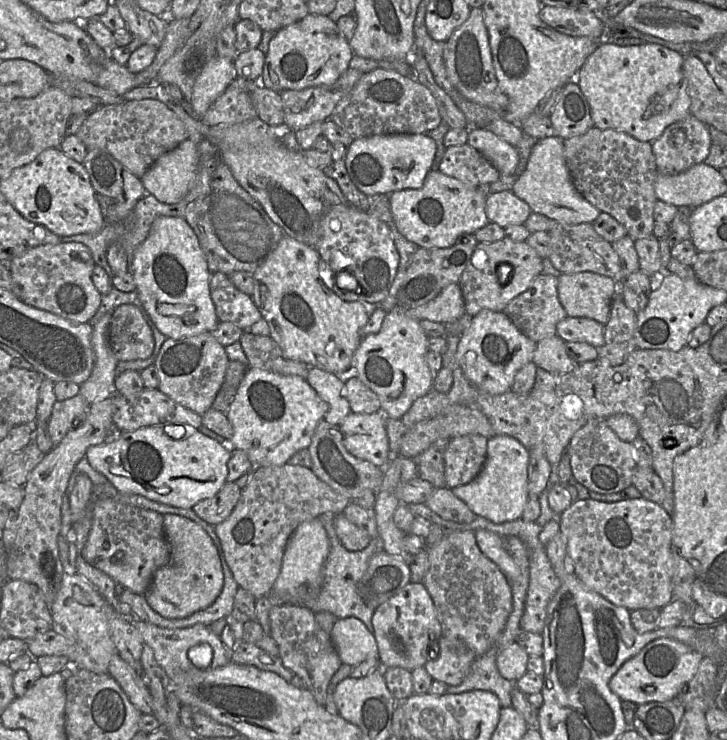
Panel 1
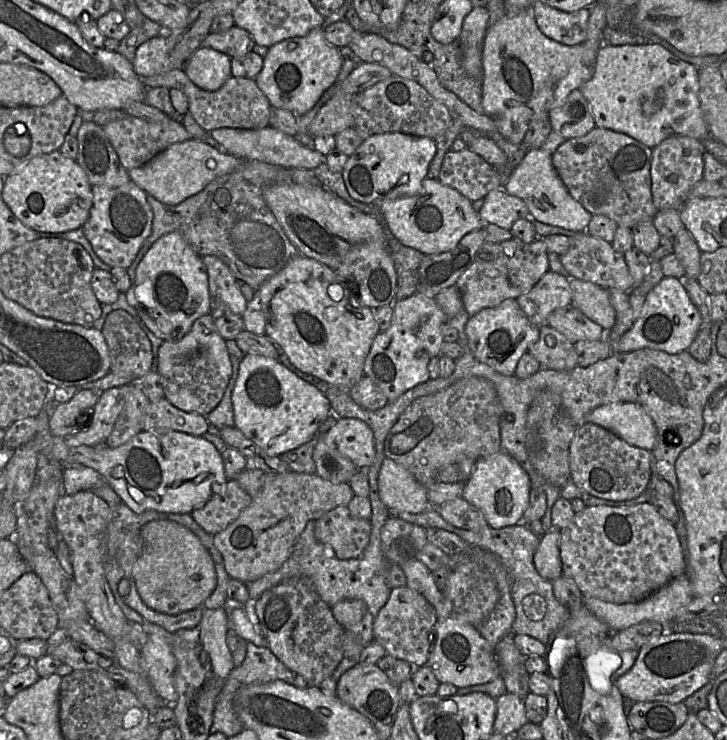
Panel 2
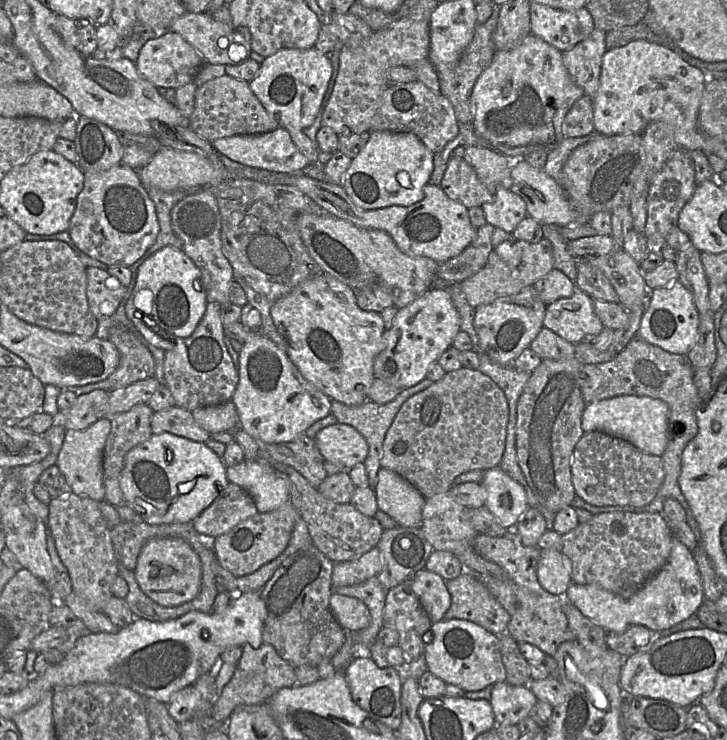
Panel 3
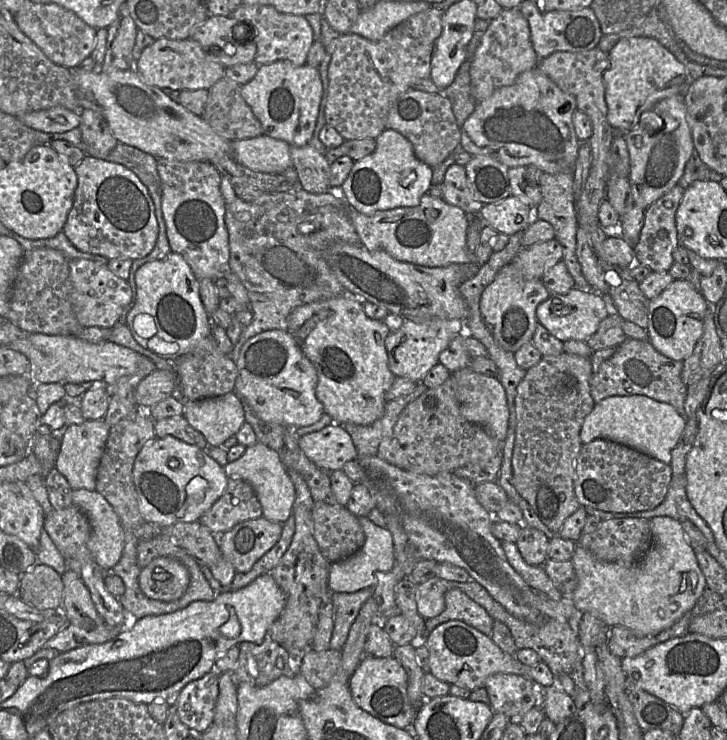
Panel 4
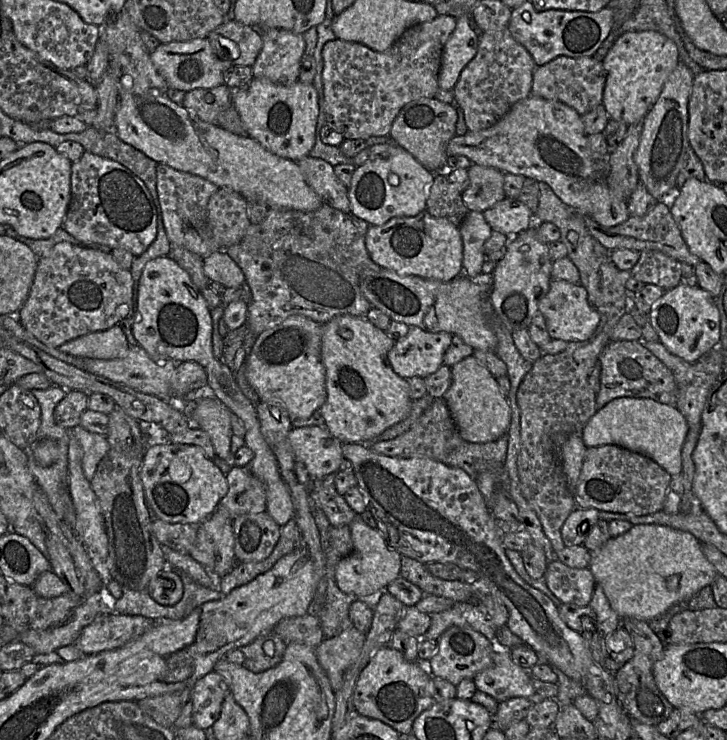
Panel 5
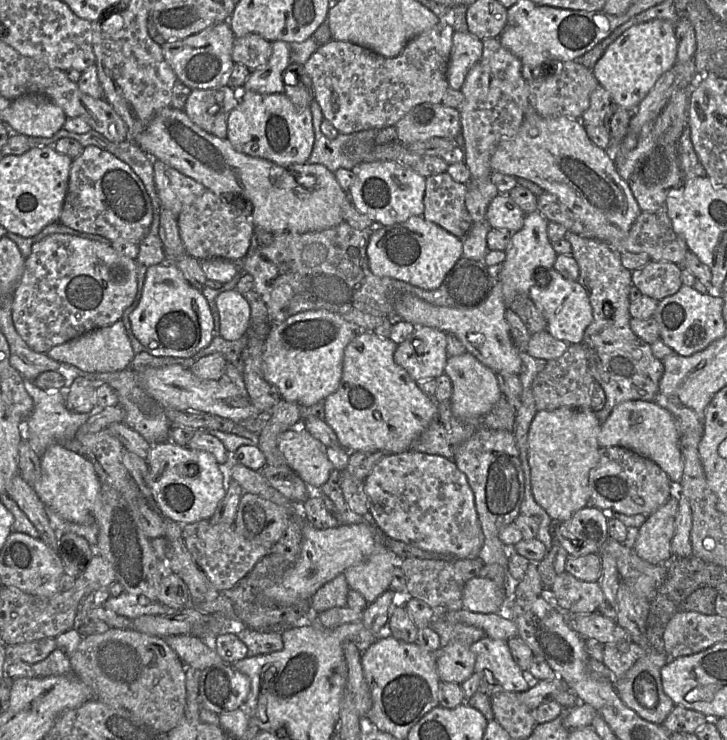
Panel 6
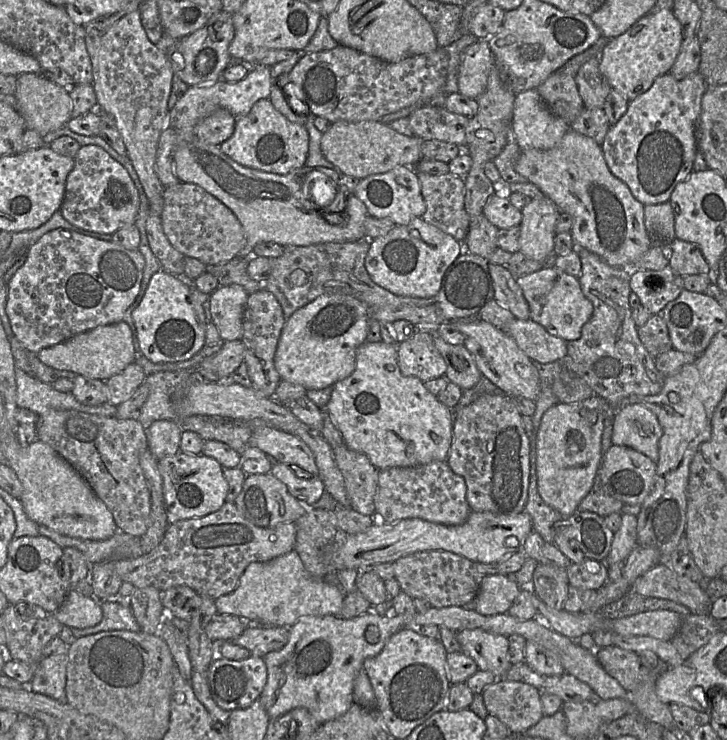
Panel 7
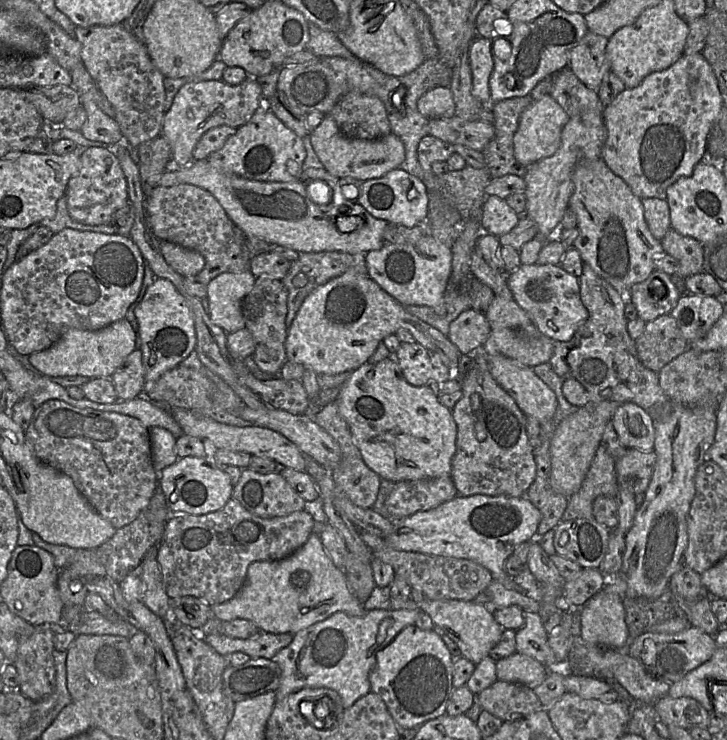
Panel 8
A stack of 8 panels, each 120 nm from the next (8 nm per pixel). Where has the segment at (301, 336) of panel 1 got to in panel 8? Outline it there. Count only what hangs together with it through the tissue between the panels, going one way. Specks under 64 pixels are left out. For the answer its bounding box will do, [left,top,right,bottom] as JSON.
[336,356,457,483]

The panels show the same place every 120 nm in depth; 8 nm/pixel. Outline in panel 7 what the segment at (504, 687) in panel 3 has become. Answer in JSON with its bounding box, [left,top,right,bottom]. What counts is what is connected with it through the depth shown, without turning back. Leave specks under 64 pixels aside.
[455,629,512,679]

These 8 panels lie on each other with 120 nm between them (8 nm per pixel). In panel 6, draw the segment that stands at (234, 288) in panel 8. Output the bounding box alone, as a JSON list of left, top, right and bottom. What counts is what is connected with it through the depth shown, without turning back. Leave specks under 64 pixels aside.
[216,289,250,341]

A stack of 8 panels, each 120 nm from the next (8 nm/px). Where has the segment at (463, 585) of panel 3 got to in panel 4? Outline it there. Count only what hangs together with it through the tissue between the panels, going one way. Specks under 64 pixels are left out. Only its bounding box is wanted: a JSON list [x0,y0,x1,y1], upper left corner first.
[425,588,494,636]

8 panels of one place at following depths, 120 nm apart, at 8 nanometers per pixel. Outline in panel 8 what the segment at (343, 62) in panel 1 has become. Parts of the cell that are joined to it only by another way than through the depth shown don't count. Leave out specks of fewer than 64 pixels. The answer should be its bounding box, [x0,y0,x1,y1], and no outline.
[207,108,306,182]

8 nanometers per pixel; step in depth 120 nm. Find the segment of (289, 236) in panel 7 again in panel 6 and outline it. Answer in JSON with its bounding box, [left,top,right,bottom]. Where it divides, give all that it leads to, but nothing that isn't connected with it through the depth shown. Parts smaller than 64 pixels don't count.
[137,106,349,234]

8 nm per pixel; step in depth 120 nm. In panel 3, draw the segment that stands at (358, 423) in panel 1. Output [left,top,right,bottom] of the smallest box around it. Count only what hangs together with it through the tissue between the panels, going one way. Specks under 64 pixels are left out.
[314,423,368,471]

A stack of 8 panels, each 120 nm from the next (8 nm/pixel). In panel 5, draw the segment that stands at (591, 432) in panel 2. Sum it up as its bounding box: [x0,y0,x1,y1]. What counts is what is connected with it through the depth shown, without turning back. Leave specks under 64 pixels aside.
[574,445,671,516]

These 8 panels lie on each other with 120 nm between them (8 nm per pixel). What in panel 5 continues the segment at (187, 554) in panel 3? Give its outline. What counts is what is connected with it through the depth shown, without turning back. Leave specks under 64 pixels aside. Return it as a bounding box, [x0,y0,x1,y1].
[147,567,184,606]

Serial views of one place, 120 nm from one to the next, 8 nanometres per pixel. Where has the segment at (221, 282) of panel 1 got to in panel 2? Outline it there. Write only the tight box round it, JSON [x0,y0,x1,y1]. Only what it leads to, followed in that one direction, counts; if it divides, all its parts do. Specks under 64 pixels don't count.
[202,256,250,319]

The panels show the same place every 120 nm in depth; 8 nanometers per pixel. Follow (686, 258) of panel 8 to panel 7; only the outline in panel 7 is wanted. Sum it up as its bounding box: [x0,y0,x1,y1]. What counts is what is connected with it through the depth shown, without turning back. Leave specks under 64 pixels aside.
[668,238,709,276]

